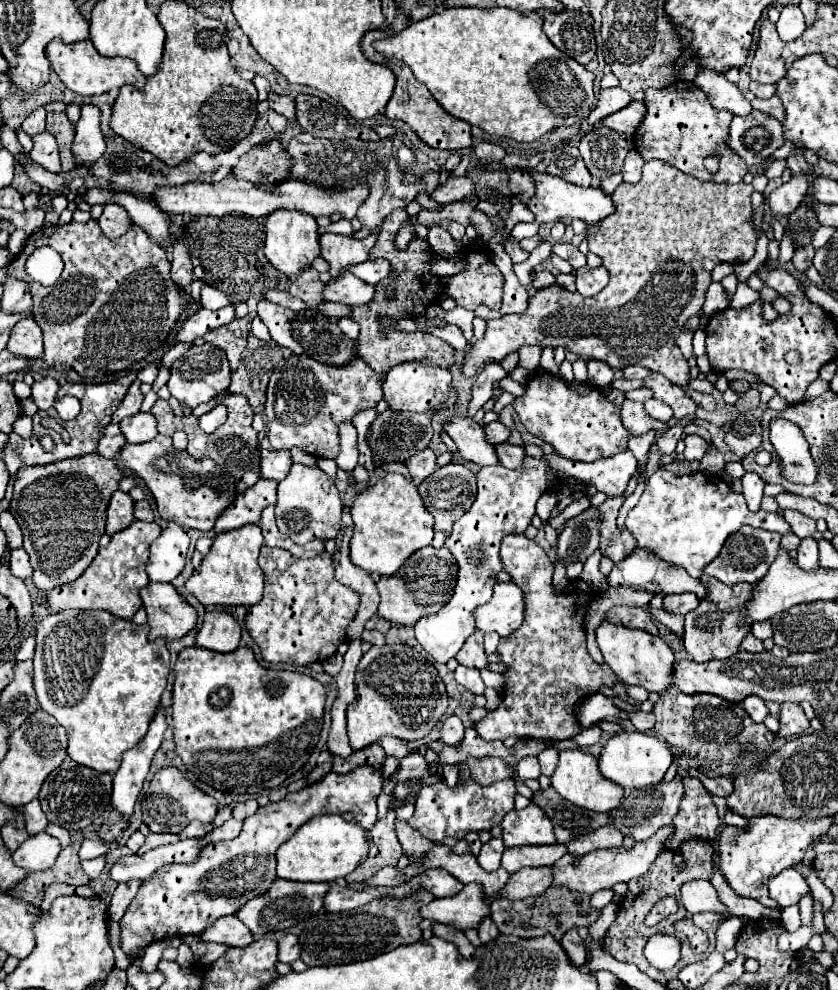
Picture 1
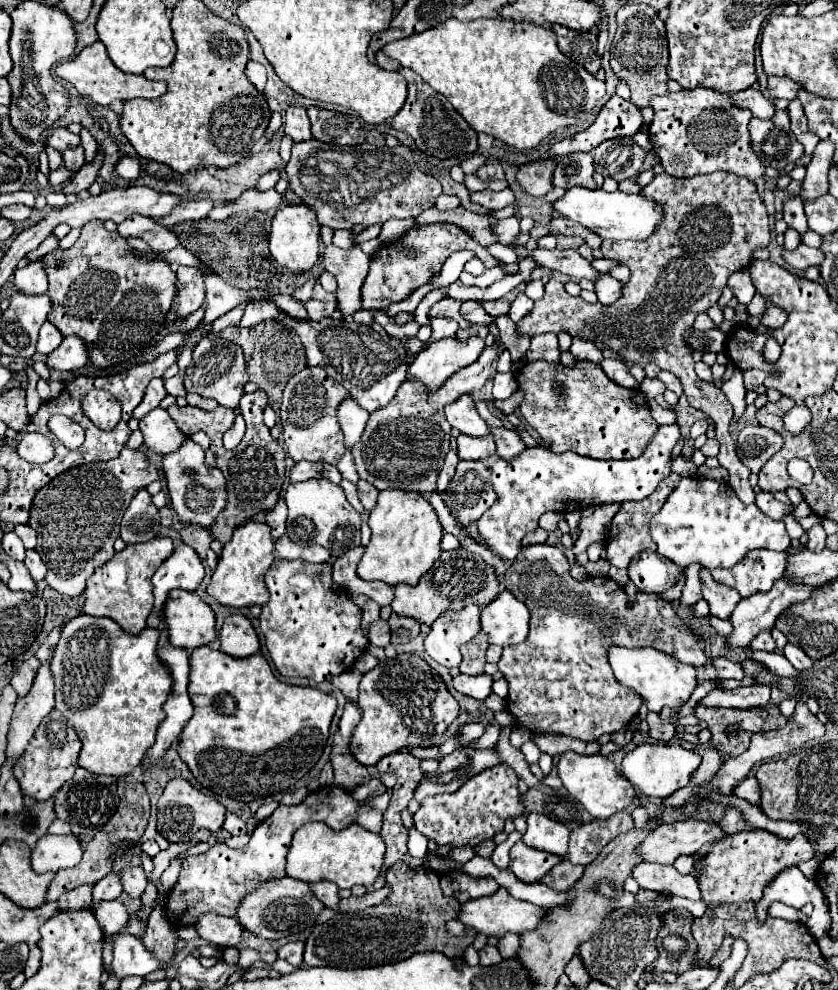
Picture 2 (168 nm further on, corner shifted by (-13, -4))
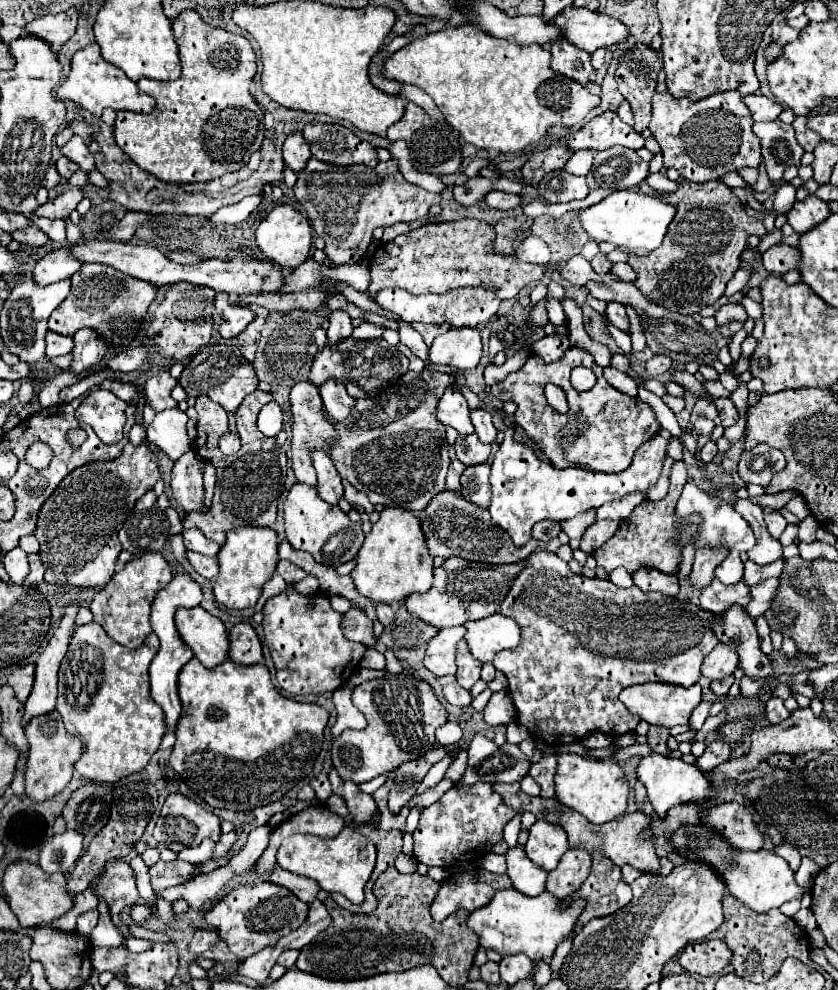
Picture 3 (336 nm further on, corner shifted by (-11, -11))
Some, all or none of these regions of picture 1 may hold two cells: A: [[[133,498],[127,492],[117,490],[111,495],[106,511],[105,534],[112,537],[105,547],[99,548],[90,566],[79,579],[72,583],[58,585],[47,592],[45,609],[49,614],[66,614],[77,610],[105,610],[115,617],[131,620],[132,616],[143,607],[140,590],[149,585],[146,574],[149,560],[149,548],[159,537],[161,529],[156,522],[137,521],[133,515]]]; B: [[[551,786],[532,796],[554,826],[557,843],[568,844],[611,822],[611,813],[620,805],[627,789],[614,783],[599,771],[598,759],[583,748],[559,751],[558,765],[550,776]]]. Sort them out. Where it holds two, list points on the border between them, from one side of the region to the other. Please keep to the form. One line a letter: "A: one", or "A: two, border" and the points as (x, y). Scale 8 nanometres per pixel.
A: two, border (134, 520), (123, 529), (111, 536)
B: two, border (551, 785), (566, 800), (577, 806), (610, 814)

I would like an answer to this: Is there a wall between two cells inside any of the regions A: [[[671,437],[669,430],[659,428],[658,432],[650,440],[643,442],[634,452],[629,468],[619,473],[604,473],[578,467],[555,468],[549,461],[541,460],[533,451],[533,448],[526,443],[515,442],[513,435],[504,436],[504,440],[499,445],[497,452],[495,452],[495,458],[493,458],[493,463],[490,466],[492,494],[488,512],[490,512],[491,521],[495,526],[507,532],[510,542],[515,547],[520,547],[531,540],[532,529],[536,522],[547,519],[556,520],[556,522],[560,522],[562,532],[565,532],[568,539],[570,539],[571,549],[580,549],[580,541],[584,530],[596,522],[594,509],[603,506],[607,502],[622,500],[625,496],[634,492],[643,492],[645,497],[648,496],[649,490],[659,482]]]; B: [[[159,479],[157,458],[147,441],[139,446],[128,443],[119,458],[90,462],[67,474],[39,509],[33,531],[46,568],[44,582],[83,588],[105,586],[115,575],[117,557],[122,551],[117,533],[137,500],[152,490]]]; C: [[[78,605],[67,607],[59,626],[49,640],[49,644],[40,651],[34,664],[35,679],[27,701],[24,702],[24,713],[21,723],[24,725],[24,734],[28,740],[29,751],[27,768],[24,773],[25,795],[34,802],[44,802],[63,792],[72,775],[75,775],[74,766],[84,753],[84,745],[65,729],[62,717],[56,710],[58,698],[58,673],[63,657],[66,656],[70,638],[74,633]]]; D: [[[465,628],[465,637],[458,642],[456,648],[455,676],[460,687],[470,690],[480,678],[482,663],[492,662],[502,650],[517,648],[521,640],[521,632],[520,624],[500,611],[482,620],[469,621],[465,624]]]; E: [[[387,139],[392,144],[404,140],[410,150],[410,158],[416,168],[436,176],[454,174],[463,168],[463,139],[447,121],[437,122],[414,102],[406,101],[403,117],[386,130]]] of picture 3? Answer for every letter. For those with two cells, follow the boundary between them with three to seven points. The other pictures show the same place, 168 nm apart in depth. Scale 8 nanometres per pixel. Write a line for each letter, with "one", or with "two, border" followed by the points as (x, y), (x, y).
A: two, border (593, 509), (591, 508), (563, 519), (560, 523)
B: one
C: two, border (55, 709), (33, 717), (24, 726)
D: two, border (463, 639), (466, 641), (470, 653), (482, 662)
E: one

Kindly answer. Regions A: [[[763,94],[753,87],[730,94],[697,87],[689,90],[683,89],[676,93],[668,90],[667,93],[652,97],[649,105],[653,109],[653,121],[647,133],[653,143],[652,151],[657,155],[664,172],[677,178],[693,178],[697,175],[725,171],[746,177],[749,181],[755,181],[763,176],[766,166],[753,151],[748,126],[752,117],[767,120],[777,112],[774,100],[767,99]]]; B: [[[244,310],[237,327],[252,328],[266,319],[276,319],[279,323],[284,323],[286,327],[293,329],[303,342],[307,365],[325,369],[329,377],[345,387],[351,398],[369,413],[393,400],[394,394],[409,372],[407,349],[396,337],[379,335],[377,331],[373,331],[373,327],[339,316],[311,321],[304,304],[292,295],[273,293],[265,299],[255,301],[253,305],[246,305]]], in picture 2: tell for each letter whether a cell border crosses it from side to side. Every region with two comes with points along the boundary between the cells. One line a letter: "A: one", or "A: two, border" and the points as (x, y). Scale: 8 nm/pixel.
A: two, border (730, 94), (730, 98), (739, 106), (746, 108), (752, 116)
B: two, border (261, 300), (270, 300), (292, 318), (309, 320)

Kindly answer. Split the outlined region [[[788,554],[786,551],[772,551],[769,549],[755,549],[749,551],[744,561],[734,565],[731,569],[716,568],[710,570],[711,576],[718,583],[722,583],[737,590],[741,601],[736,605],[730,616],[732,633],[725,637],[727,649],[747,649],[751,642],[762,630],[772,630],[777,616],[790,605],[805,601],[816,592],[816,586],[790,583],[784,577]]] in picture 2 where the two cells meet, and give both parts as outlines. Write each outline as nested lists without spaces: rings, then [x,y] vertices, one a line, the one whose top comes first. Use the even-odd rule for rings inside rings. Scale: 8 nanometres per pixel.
[[[755,549],[733,568],[716,568],[710,573],[718,583],[737,590],[741,598],[752,597],[756,593],[769,592],[773,584],[784,577],[787,557],[786,551]]]
[[[782,577],[773,584],[773,588],[769,592],[756,593],[752,597],[742,598],[736,605],[730,616],[732,633],[725,637],[725,647],[727,649],[747,649],[751,646],[751,642],[762,630],[772,630],[777,620],[777,616],[783,613],[790,605],[805,601],[816,592],[816,586],[807,586],[801,584],[790,583],[788,578]]]

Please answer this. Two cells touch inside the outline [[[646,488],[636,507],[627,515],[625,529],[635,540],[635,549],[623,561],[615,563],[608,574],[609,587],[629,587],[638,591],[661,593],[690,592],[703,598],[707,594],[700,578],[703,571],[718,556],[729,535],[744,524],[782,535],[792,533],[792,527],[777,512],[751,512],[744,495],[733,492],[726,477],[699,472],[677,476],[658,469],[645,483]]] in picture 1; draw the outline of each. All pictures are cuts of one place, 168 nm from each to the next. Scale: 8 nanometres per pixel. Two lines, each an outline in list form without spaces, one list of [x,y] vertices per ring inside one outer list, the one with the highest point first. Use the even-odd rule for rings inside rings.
[[[658,469],[645,483],[646,488],[636,507],[627,515],[625,529],[635,540],[635,548],[652,552],[668,564],[680,567],[694,579],[704,577],[703,571],[718,556],[729,535],[744,524],[782,535],[792,533],[792,527],[777,512],[751,512],[744,495],[733,492],[726,477],[699,472],[677,476]]]
[[[635,548],[623,561],[615,564],[614,569],[611,570],[612,572],[606,577],[609,587],[629,587],[638,591],[661,593],[662,596],[671,593],[690,592],[696,594],[696,597],[703,598],[707,594],[707,590],[700,579],[690,577],[686,570],[668,564],[667,561],[656,557],[654,553],[648,552],[646,548]]]

